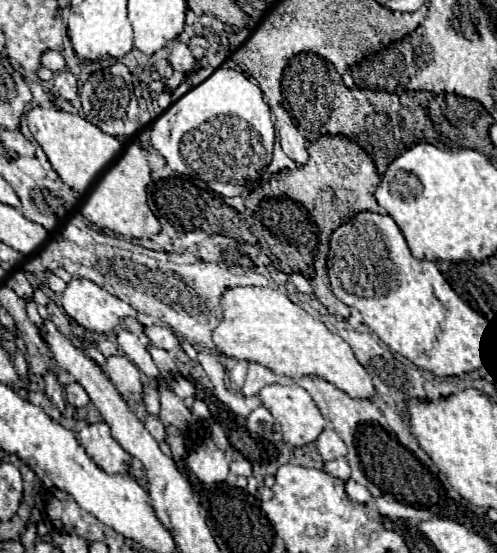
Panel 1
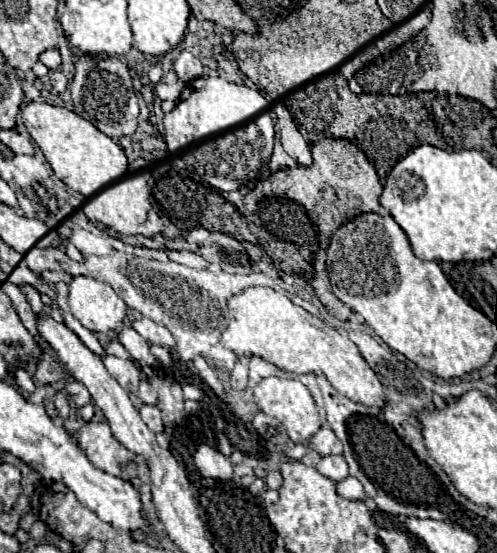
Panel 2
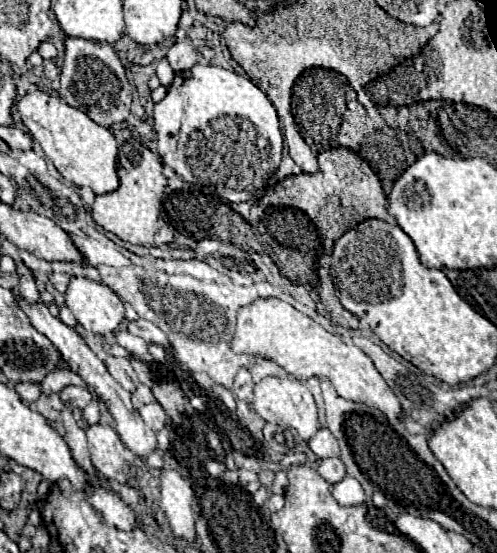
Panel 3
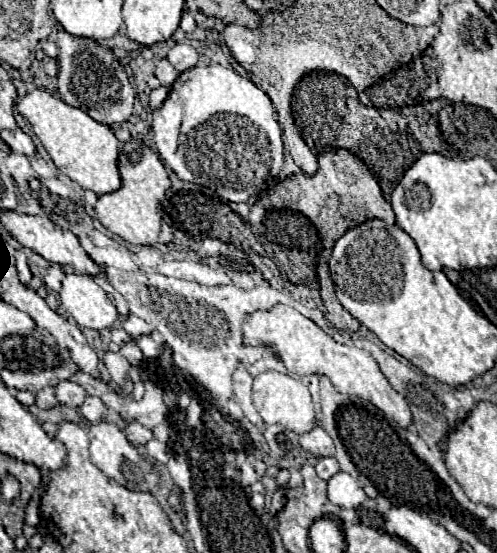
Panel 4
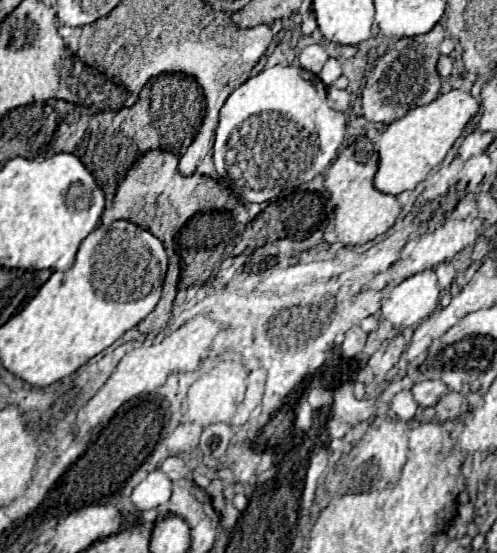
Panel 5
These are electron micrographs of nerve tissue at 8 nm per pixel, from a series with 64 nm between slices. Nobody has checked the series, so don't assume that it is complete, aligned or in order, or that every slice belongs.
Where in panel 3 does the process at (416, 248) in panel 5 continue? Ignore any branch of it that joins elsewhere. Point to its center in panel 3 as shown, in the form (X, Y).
(26, 230)

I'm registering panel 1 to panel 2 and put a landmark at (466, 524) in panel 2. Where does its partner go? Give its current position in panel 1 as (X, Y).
(466, 525)

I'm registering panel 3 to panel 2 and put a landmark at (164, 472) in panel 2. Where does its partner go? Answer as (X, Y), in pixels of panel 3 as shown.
(168, 478)

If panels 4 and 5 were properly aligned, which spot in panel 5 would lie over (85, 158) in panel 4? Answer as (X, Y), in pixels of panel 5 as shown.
(411, 158)

